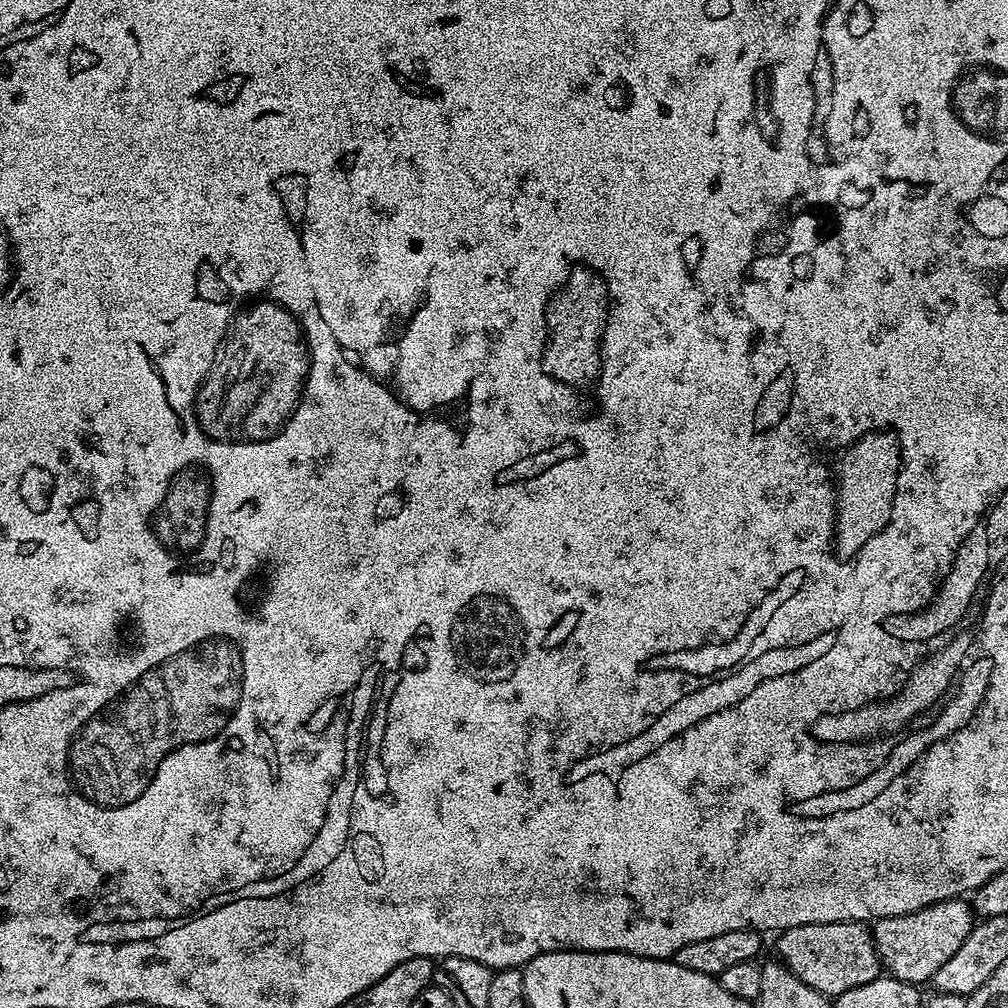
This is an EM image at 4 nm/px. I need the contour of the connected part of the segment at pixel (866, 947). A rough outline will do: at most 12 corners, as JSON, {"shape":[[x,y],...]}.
{"shape":[[854,920],[786,928],[782,963],[829,998],[882,972]]}

